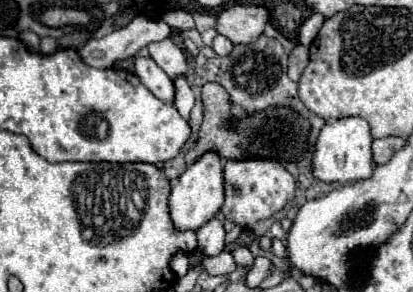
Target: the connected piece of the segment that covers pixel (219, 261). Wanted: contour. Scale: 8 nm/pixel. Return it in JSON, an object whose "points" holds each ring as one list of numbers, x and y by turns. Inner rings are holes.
{"points":[[223,250,219,256,204,258,202,266,209,276,227,276,237,267,231,252,227,250]]}

